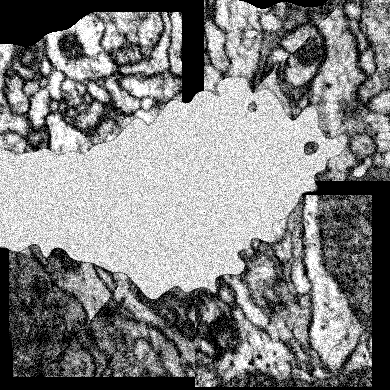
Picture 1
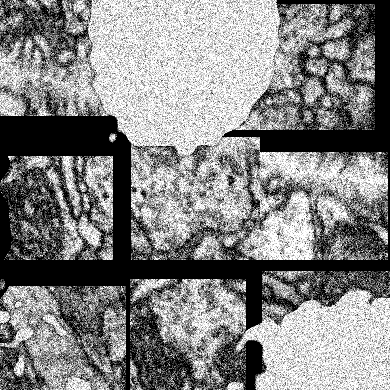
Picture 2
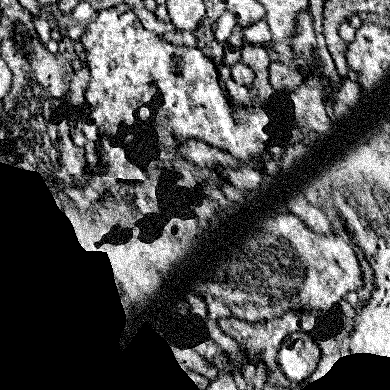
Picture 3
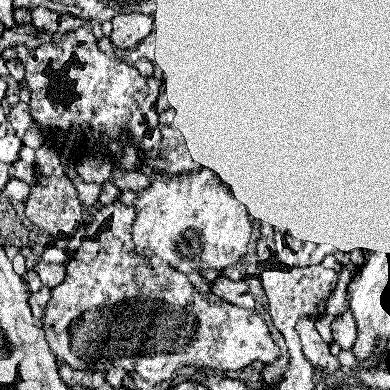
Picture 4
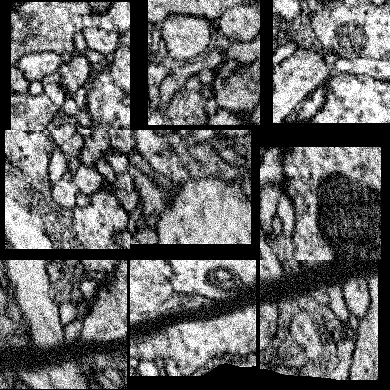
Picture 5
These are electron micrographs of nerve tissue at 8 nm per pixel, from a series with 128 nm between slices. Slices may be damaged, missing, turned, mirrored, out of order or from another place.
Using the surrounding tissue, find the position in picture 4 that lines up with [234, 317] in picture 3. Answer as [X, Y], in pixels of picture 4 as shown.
[137, 373]

